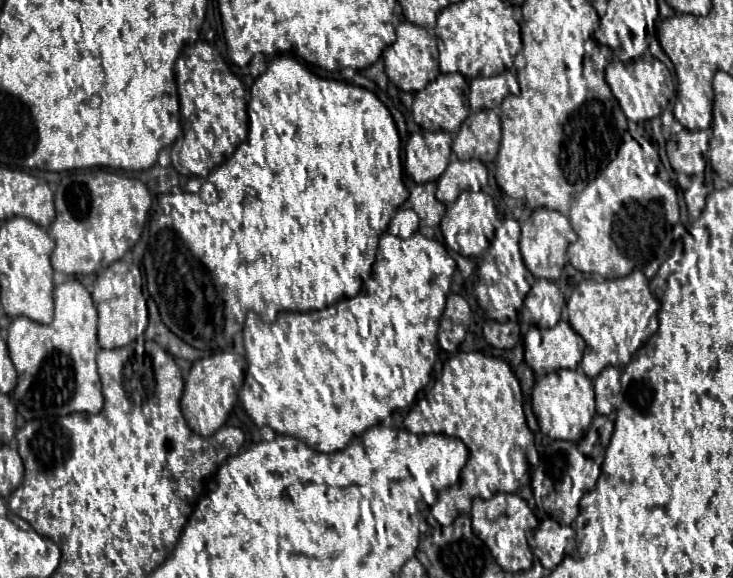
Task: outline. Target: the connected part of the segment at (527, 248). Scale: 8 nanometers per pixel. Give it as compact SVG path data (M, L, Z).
M536 209L526 221L521 222L520 253L524 265L530 269L534 277L544 277L550 281L556 281L562 273L562 267L566 263L566 247L568 239L564 233L570 231L570 221L566 215L552 211L552 209Z

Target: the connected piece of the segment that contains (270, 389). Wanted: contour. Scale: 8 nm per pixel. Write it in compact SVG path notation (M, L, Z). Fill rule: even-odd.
M382 233L374 275L364 283L362 291L350 299L342 299L326 309L310 313L282 313L266 335L266 325L256 313L246 315L244 349L246 349L246 379L238 397L258 427L272 427L276 433L286 433L302 439L316 451L332 453L344 449L354 437L368 427L382 423L392 411L414 403L418 391L428 385L433 365L438 359L436 331L444 313L446 295L450 291L454 259L446 247L434 239L414 233L410 239L400 239ZM380 281L392 281L392 313L382 297ZM398 337L418 337L418 341L398 341Z

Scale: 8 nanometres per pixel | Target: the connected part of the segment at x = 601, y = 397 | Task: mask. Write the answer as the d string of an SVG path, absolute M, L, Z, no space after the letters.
M606 367L594 379L596 412L600 415L610 415L612 411L612 397L620 393L620 371L616 367Z

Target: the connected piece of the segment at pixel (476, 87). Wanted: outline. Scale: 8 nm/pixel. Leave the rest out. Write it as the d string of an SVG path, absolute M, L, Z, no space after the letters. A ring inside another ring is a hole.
M506 70L492 77L476 77L470 81L469 87L468 99L472 111L494 109L496 105L502 103L506 95L520 94L520 86L512 70Z

